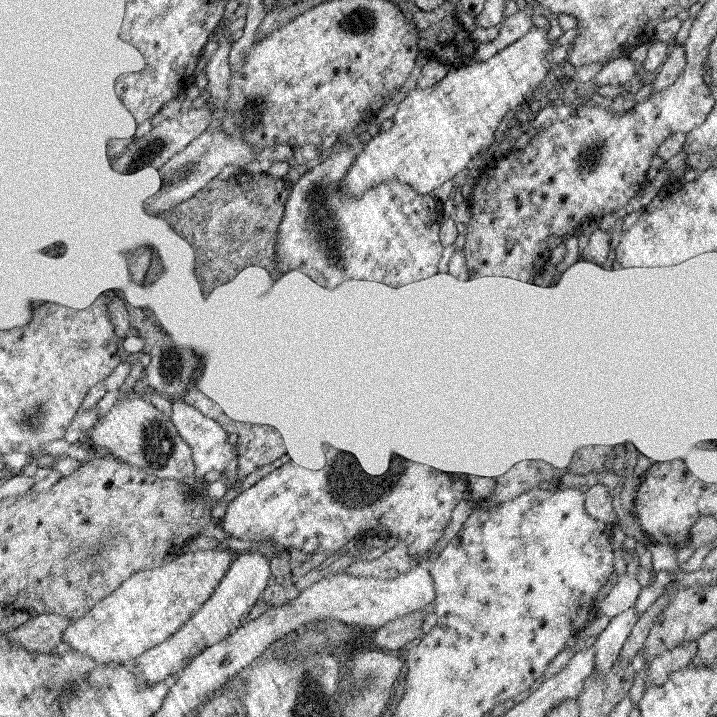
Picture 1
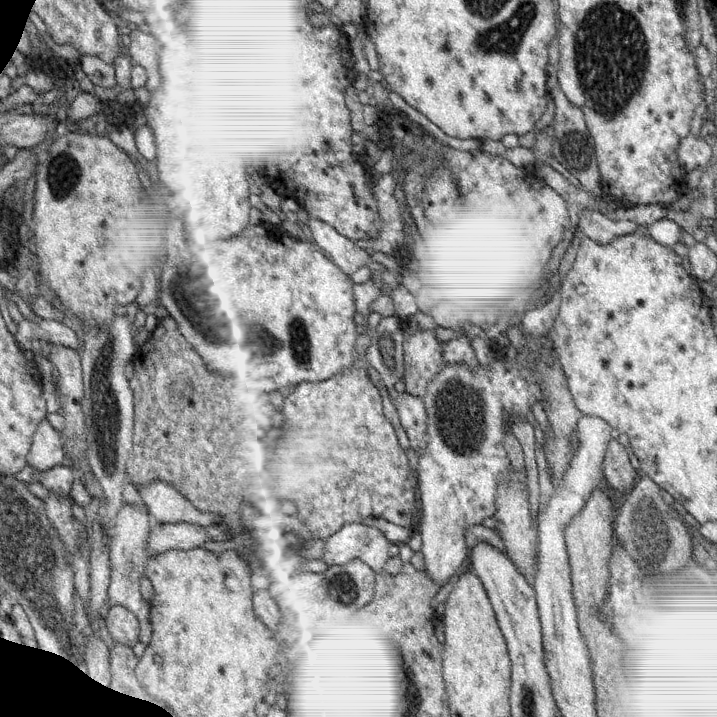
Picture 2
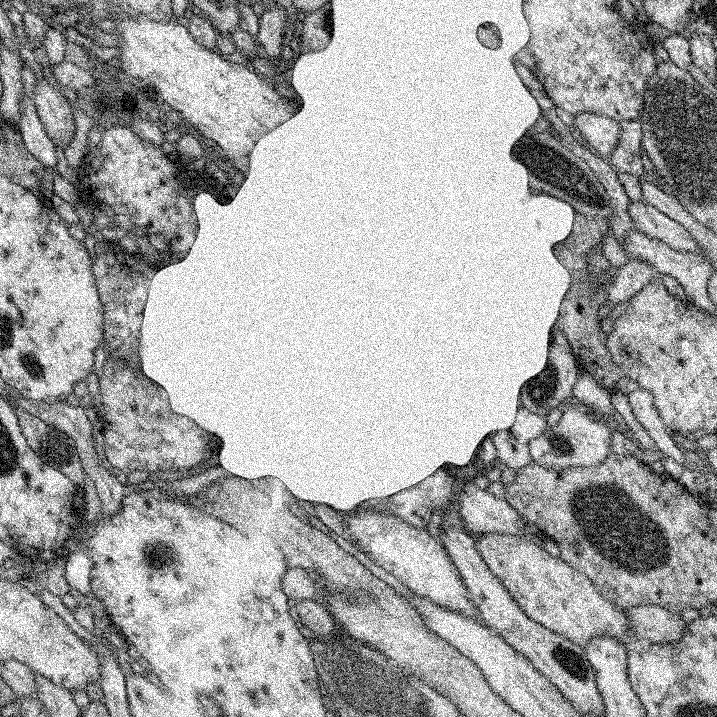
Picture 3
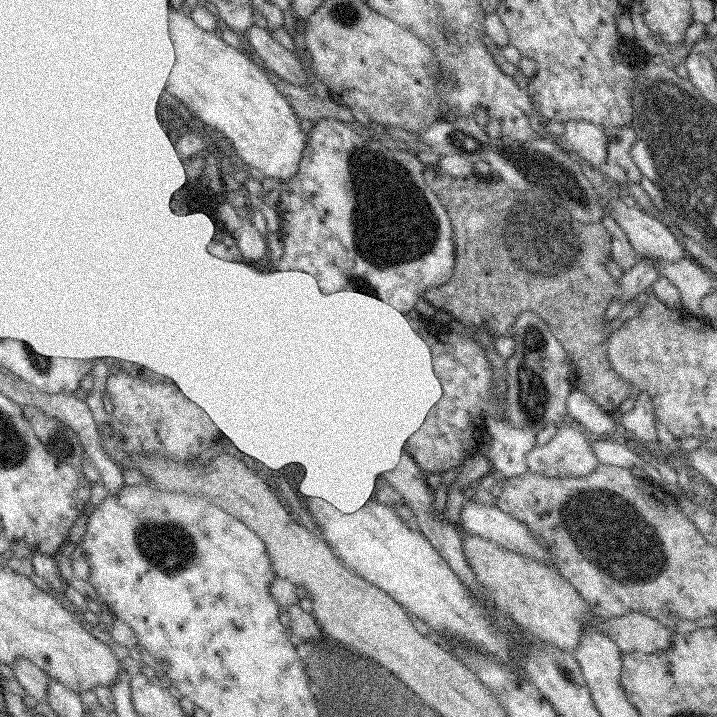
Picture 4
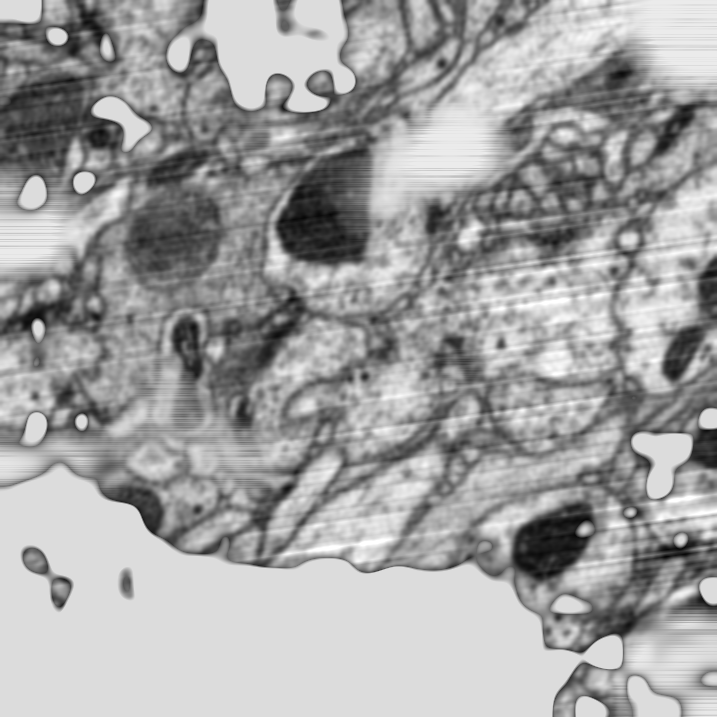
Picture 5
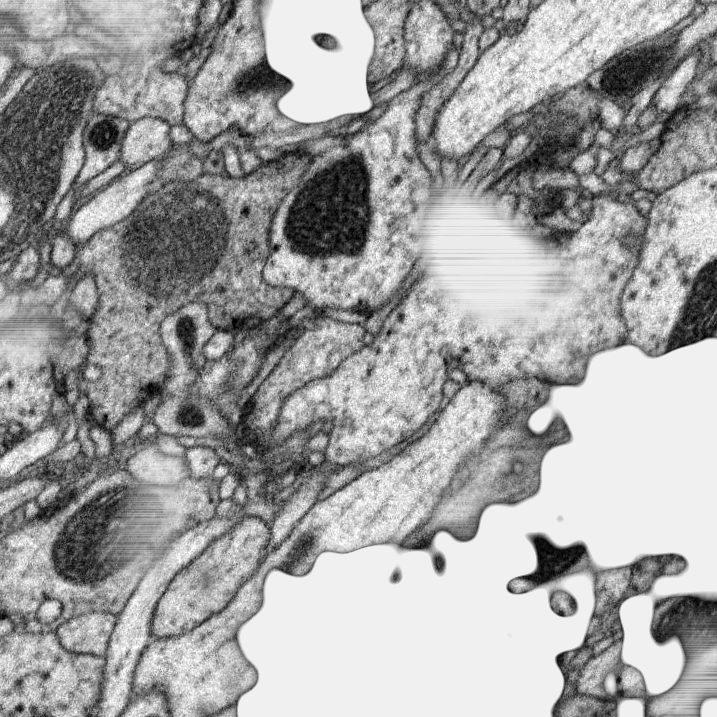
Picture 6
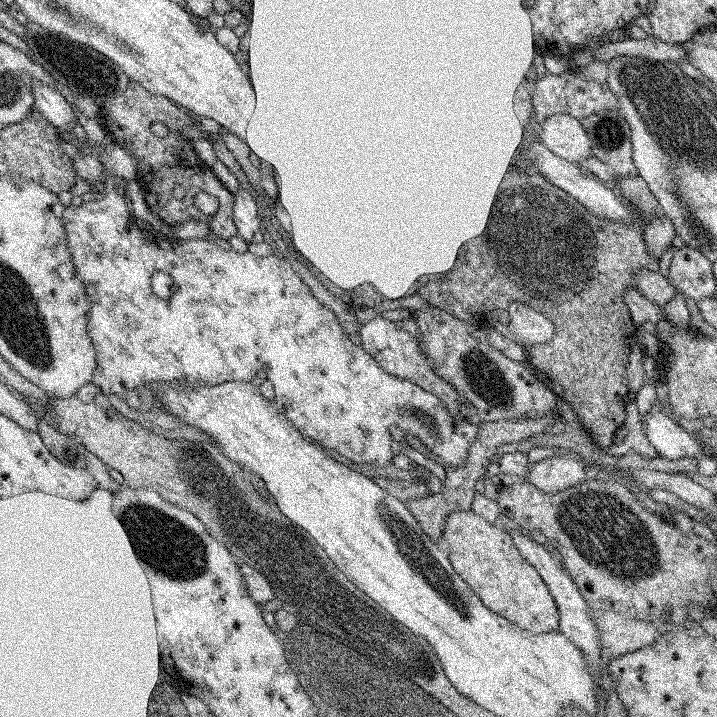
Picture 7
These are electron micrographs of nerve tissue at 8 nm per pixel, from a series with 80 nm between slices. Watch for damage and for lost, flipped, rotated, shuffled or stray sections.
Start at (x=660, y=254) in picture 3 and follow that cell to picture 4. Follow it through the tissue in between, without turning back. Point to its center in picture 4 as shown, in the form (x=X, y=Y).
(x=694, y=283)

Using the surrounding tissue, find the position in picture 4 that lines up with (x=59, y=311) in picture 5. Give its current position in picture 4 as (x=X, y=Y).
(x=657, y=311)

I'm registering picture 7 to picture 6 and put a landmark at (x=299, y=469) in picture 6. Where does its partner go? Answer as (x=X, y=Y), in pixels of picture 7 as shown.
(x=417, y=469)

